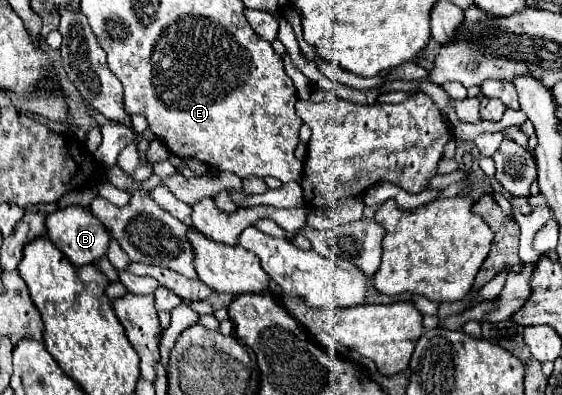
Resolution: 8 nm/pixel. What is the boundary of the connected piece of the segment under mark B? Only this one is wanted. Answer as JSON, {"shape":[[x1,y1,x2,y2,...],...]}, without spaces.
{"shape":[[67,206,67,208,61,208,53,214,49,214,47,216,47,236,53,240,53,244,57,244,57,248,63,254,67,254,67,258,75,266,95,264,101,256,107,254,107,248,111,242,111,236,107,232,107,228,103,226,103,222,97,220,95,214,83,206]]}

